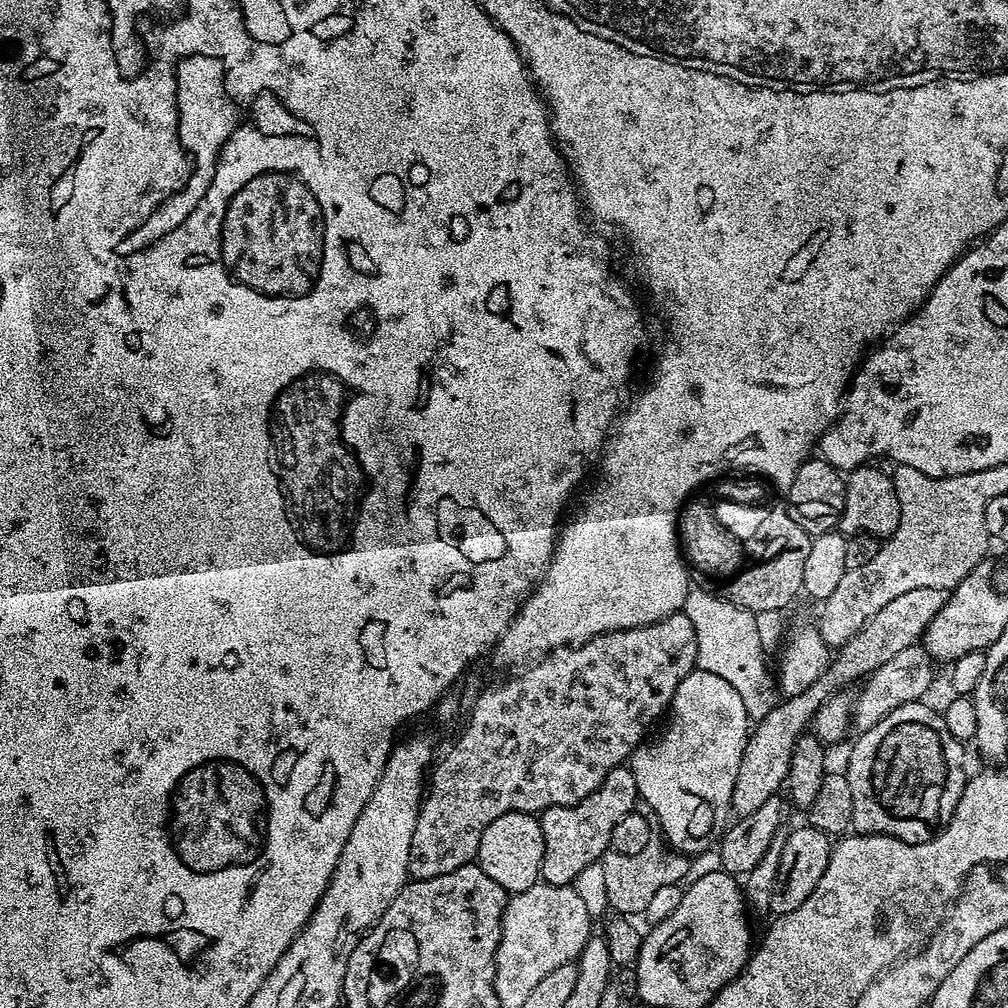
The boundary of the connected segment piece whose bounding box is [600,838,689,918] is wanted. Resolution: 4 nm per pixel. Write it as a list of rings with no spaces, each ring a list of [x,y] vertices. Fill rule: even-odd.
[[[654,838],[642,854],[618,854],[611,850],[604,853],[600,864],[603,873],[606,874],[606,895],[608,897],[608,907],[613,913],[629,918],[642,914],[646,910],[646,905],[650,903],[650,898],[662,886],[680,884],[683,876],[688,872],[687,855],[676,850],[669,850],[665,841]]]

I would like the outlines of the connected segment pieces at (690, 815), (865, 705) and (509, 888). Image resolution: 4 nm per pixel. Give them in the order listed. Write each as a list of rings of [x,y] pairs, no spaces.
[[[695,667],[690,674],[686,674],[686,678],[682,678],[682,682],[678,682],[678,686],[674,690],[674,698],[670,705],[670,711],[666,716],[666,721],[667,720],[668,729],[666,729],[657,740],[649,739],[647,742],[639,744],[632,752],[630,767],[634,774],[634,782],[638,786],[640,800],[643,801],[643,803],[648,803],[649,806],[656,811],[654,820],[658,825],[659,831],[660,828],[664,831],[664,833],[662,833],[663,839],[667,841],[673,849],[679,850],[684,854],[704,852],[711,844],[713,847],[714,841],[717,838],[723,836],[725,828],[727,828],[730,823],[734,782],[738,774],[738,766],[742,762],[742,754],[746,750],[746,742],[748,741],[750,731],[750,717],[746,710],[746,702],[742,702],[742,694],[738,694],[738,690],[734,690],[734,686],[730,686],[730,682],[726,682],[726,678],[718,678],[718,674],[710,674],[710,670],[702,670],[701,668]]]
[[[919,643],[910,645],[906,650],[894,654],[890,662],[882,662],[878,670],[874,670],[871,676],[867,677],[864,689],[855,693],[852,705],[852,728],[857,733],[870,730],[886,714],[898,710],[903,704],[915,704],[925,699],[924,695],[932,688],[932,667],[934,661],[928,651]]]
[[[507,812],[486,826],[482,842],[478,842],[475,863],[486,870],[486,874],[490,874],[490,878],[494,878],[494,882],[498,882],[505,892],[515,894],[540,880],[543,853],[544,839],[539,819],[531,812]]]

